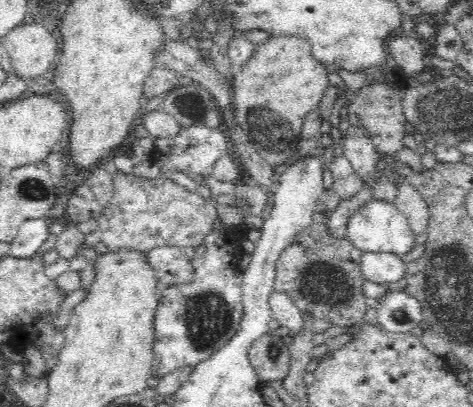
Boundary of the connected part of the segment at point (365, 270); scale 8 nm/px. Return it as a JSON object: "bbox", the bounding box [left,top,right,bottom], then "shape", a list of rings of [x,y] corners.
{"bbox":[361,252,407,287],"shape":[[[364,252],[361,270],[368,282],[386,287],[405,278],[407,266],[402,259],[388,252]]]}

